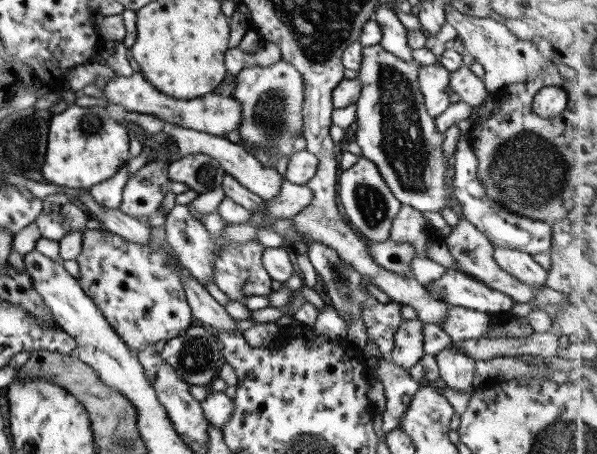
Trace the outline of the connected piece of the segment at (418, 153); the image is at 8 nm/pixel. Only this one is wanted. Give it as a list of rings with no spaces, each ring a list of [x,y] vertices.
[[[379,44],[374,46],[368,46],[363,47],[362,49],[362,66],[359,75],[360,82],[362,82],[362,92],[360,95],[360,98],[358,99],[358,102],[355,104],[357,111],[356,111],[356,123],[358,125],[358,129],[356,129],[356,143],[361,147],[362,155],[365,157],[365,159],[368,159],[369,161],[372,161],[374,165],[376,165],[376,168],[378,169],[378,172],[380,173],[380,176],[382,177],[382,180],[386,182],[386,185],[388,185],[390,191],[396,196],[396,199],[400,200],[400,203],[402,205],[412,206],[414,209],[424,212],[424,211],[436,211],[441,213],[443,208],[450,208],[451,203],[450,199],[455,198],[455,190],[454,190],[454,183],[450,183],[447,185],[447,183],[444,181],[444,177],[446,174],[446,165],[449,166],[449,164],[452,164],[449,166],[449,169],[453,169],[453,163],[452,159],[448,160],[448,162],[444,157],[444,152],[442,150],[442,144],[444,141],[445,135],[442,135],[442,133],[438,133],[438,129],[436,129],[435,125],[435,118],[430,116],[430,114],[427,113],[425,104],[424,104],[424,97],[420,90],[420,85],[418,83],[419,79],[419,66],[414,63],[410,62],[407,63],[407,61],[403,61],[402,59],[399,59],[396,57],[396,55],[393,55],[392,53],[385,51],[382,46]]]

